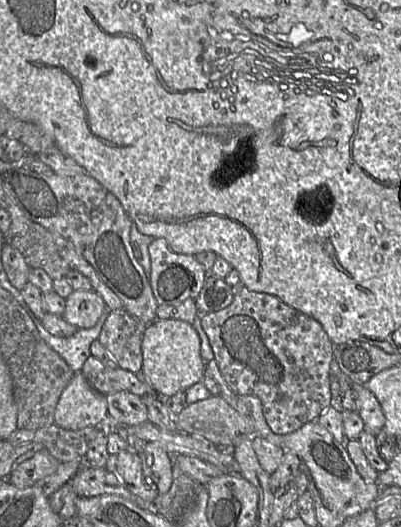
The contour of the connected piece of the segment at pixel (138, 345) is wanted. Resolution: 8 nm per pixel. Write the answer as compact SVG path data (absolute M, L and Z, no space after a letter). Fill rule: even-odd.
M125 309L112 310L98 340L120 368L140 373L143 364L142 342L147 326Z

